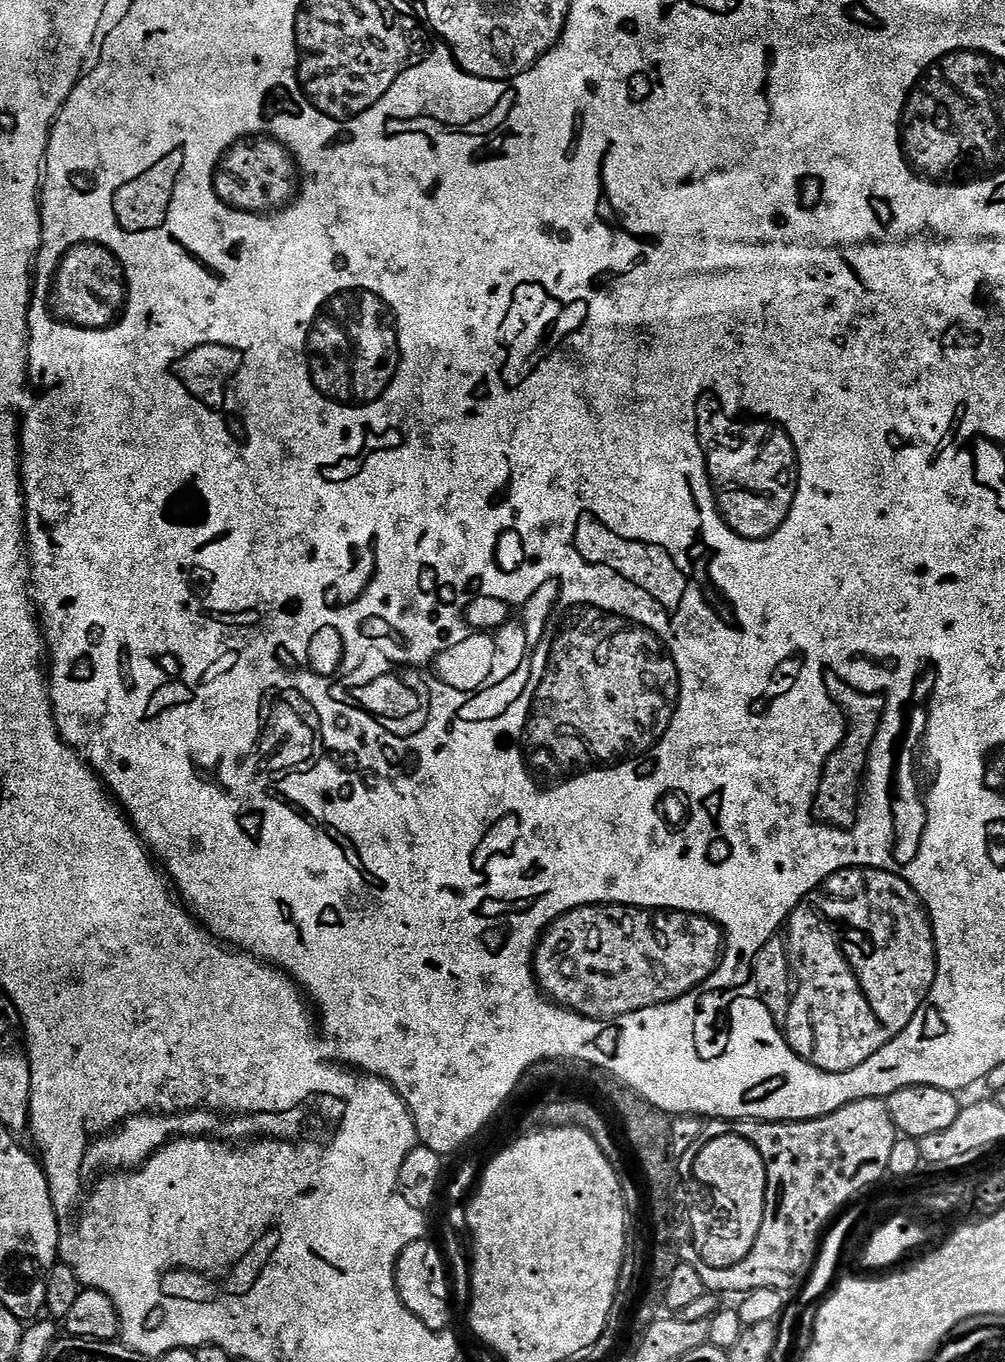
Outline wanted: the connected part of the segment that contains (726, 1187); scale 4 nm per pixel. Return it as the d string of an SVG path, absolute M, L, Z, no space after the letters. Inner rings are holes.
M716 1135L714 1139L705 1141L695 1153L693 1179L700 1184L708 1180L708 1184L716 1187L720 1196L724 1196L724 1204L736 1212L732 1220L740 1224L736 1232L697 1232L692 1240L724 1240L724 1244L707 1244L699 1251L699 1259L708 1259L709 1265L724 1264L724 1267L737 1265L750 1252L754 1239L762 1226L762 1214L767 1208L768 1171L765 1160L748 1139L740 1135Z

